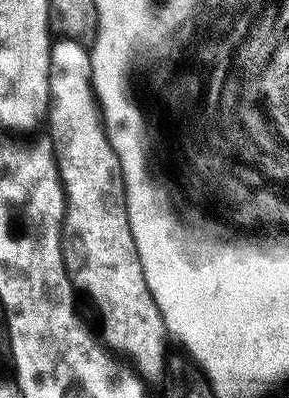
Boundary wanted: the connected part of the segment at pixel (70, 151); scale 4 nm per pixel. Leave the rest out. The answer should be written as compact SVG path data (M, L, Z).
M68 38L52 41L49 92L51 108L45 122L48 127L51 125L50 149L55 155L59 179L63 182L63 195L67 198L67 211L63 214L63 259L67 275L76 291L83 293L84 290L91 297L92 304L99 309L99 318L103 321L102 341L112 351L130 360L144 379L163 378L167 354L163 341L168 341L169 335L161 312L145 284L141 256L137 256L137 244L129 228L127 193L123 187L121 164L117 160L117 152L113 152L109 144L107 129L103 126L103 115L91 83L91 52L84 43Z

